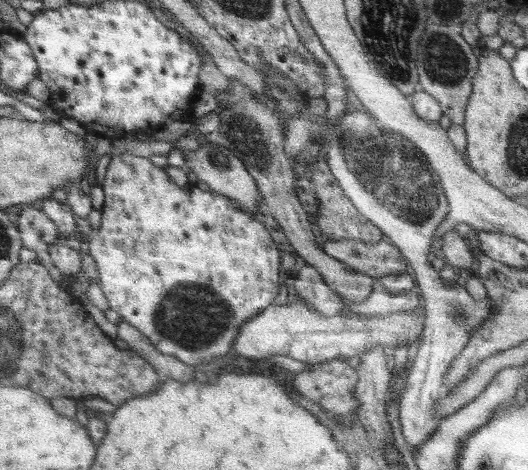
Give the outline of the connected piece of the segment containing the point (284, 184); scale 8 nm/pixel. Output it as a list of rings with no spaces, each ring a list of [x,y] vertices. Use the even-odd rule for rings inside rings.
[[[230,81],[230,89],[216,95],[218,107],[216,113],[221,119],[217,132],[209,134],[209,140],[227,148],[235,158],[240,159],[247,167],[248,173],[256,179],[264,204],[277,220],[294,252],[307,264],[316,269],[325,284],[340,294],[342,300],[349,303],[362,303],[371,294],[374,279],[366,274],[347,268],[336,258],[329,256],[318,244],[316,230],[311,223],[311,216],[303,210],[293,192],[293,184],[298,178],[293,161],[284,151],[284,130],[280,119],[273,114],[273,109],[256,99],[251,89],[242,82]]]

